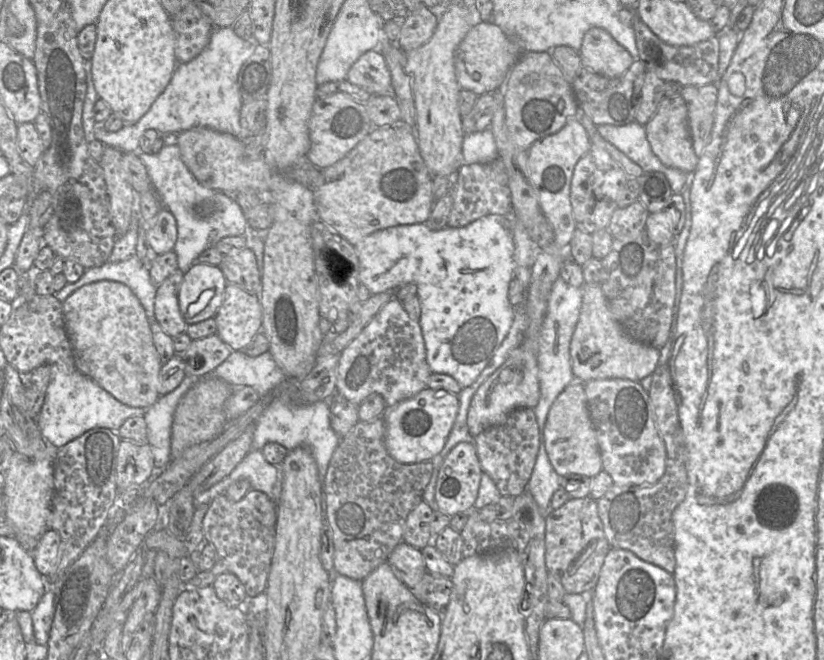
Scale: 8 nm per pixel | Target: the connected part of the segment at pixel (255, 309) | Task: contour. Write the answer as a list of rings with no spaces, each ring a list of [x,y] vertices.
[[[228,283],[214,319],[221,340],[232,351],[244,349],[262,329],[260,295]]]

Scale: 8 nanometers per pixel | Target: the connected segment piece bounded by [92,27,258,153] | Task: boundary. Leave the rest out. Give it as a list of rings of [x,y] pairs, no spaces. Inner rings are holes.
[[[232,27],[214,28],[205,49],[190,62],[177,65],[169,84],[144,116],[116,132],[107,131],[103,123],[96,122],[92,137],[123,153],[138,152],[140,137],[147,129],[179,134],[195,127],[207,127],[244,140],[248,132],[240,124],[242,99],[238,73],[253,54],[255,44],[258,43],[238,37]]]

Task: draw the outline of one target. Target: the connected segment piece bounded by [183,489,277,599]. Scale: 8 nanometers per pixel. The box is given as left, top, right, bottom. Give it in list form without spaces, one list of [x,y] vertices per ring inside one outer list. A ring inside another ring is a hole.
[[[250,489],[240,501],[231,501],[225,495],[217,496],[210,504],[202,523],[204,542],[212,543],[217,550],[217,562],[211,570],[199,571],[183,588],[212,586],[220,574],[233,573],[244,585],[249,599],[265,593],[275,549],[277,505],[274,499],[259,490]]]

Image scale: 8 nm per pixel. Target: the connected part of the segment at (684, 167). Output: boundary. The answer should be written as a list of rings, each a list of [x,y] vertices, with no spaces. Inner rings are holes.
[[[682,96],[665,97],[645,125],[647,140],[653,153],[667,167],[691,174],[697,167],[698,157],[693,149],[688,128],[687,107]]]

